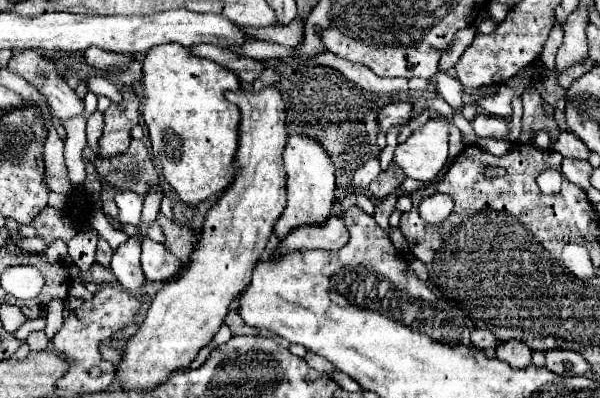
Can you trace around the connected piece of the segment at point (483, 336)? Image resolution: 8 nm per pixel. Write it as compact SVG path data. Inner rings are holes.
M476 329L472 333L472 345L478 349L488 349L488 347L496 347L496 337L488 331L488 329Z

